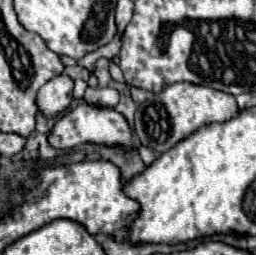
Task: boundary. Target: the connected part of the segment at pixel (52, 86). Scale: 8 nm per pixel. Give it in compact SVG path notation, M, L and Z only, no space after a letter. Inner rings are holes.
M67 74L51 78L37 94L39 110L47 116L55 116L69 108L71 100L73 100L73 80Z

